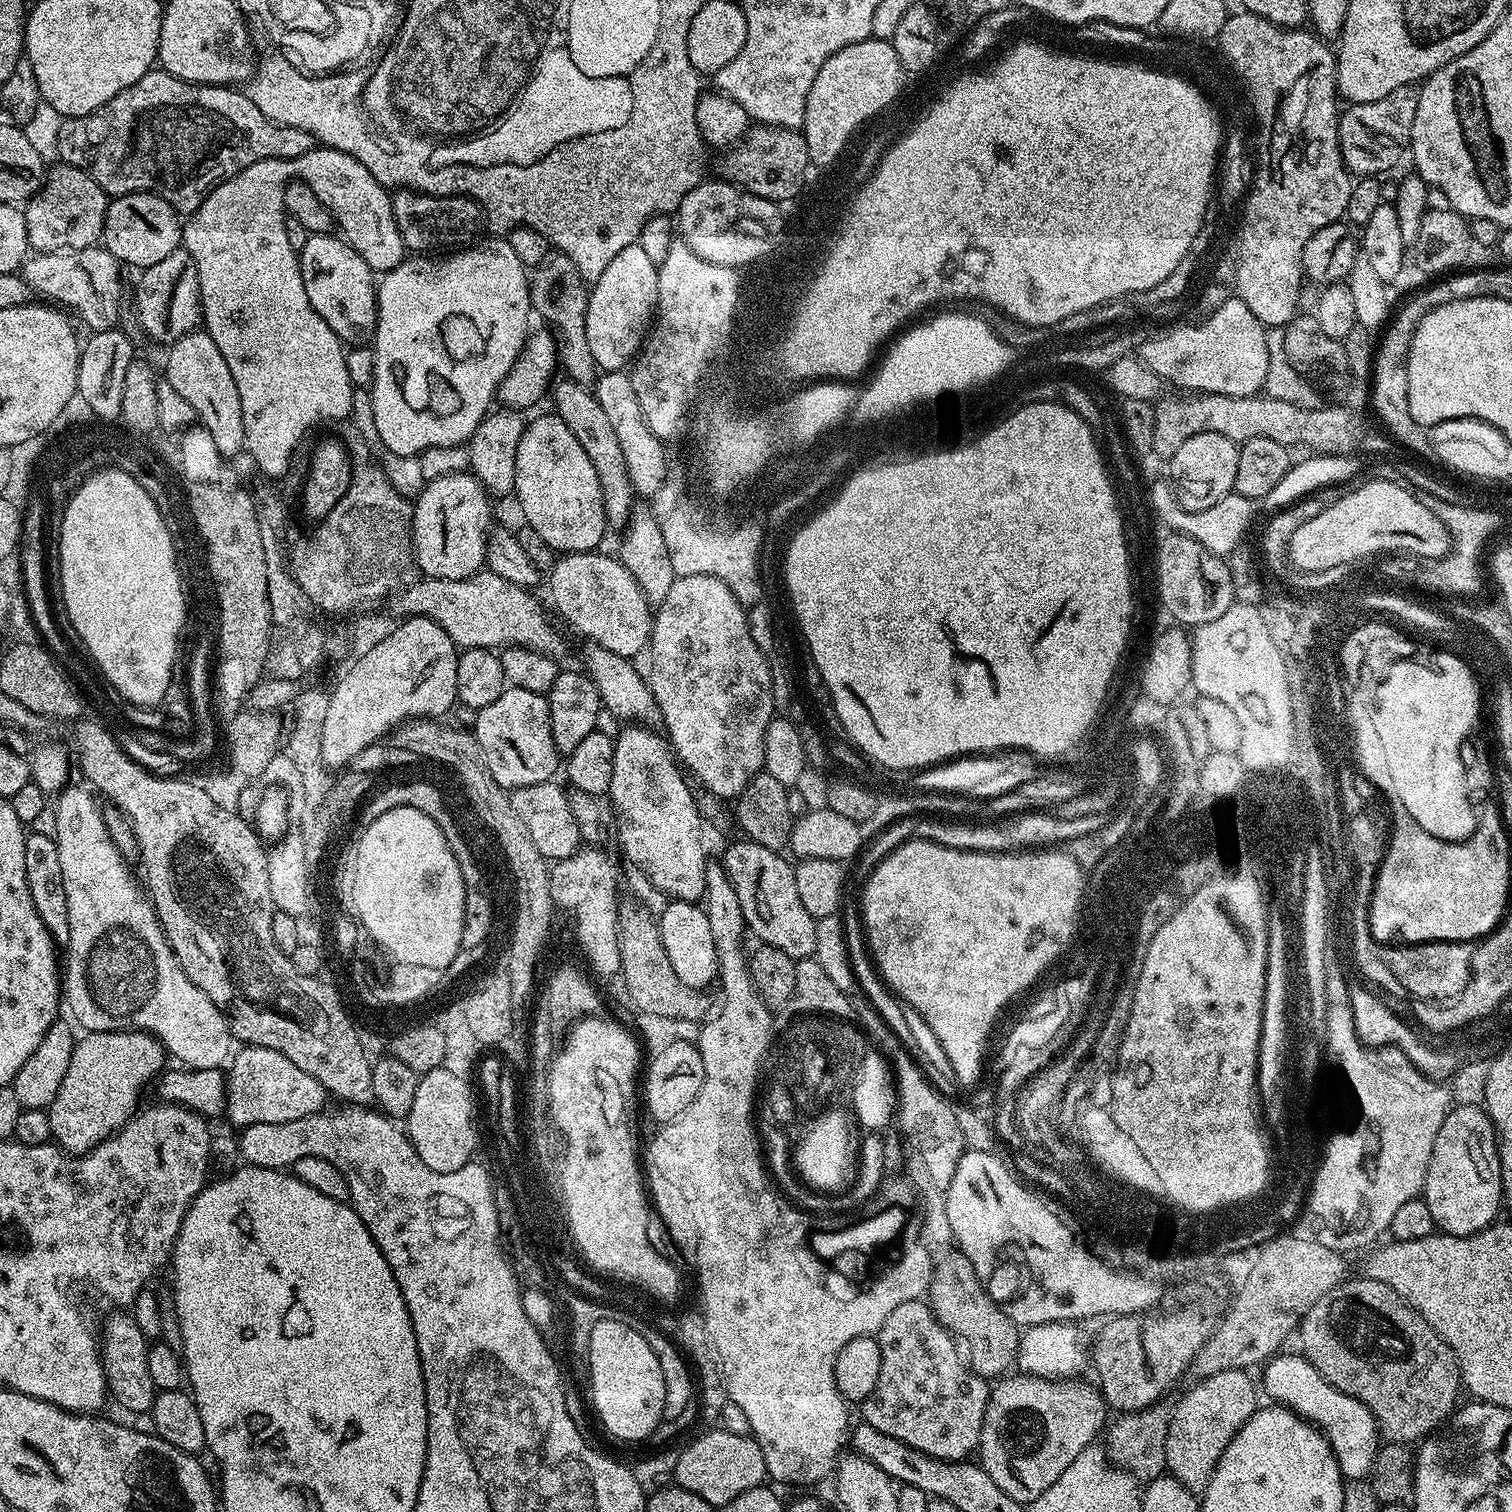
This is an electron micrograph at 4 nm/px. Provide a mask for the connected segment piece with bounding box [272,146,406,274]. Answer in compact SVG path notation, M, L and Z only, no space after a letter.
M314 146L298 158L274 158L272 161L282 169L289 182L301 180L318 194L318 202L330 210L339 235L362 257L362 262L372 268L373 273L394 270L406 258L402 234L395 221L393 193L380 184L366 166L362 166L358 158L342 150Z

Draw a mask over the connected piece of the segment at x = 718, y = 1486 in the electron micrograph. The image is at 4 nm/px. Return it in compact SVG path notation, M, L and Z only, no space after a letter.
M723 1430L708 1432L689 1448L680 1448L678 1453L675 1483L713 1506L734 1502L738 1494L759 1488L766 1480L766 1462L760 1454L760 1443L751 1435L739 1436Z

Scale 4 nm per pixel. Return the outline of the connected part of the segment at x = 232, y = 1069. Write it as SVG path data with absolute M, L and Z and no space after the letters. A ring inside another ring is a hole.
M244 1046L241 1049L237 1056L235 1053L231 1057L226 1068L226 1120L237 1124L237 1129L246 1129L251 1124L294 1122L325 1107L326 1093L318 1078L310 1078L286 1054L269 1048Z

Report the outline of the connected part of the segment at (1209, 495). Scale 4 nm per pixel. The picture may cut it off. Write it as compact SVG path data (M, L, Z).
M1213 432L1194 434L1182 442L1181 448L1167 461L1168 472L1180 505L1187 512L1206 510L1222 498L1233 495L1234 478L1238 474L1239 447L1230 438Z

